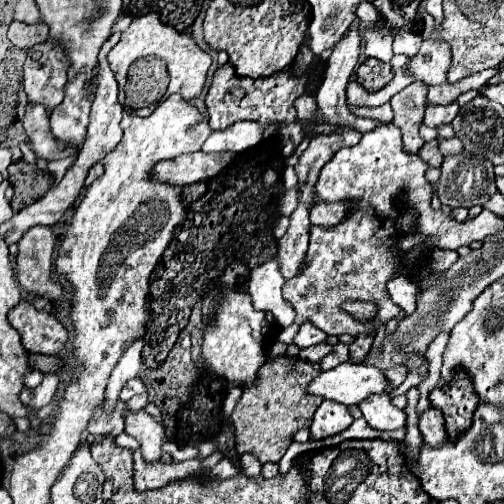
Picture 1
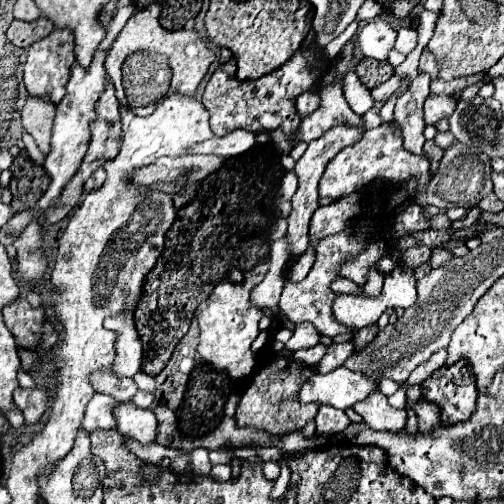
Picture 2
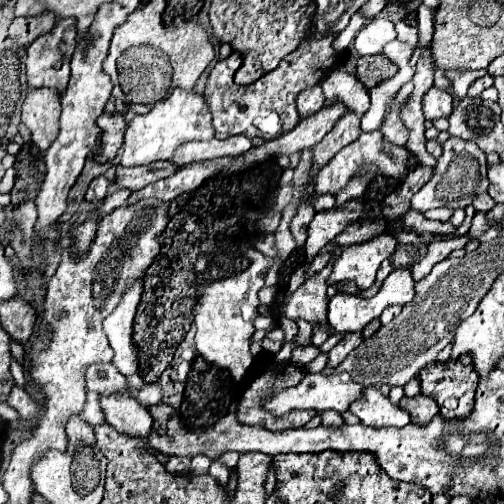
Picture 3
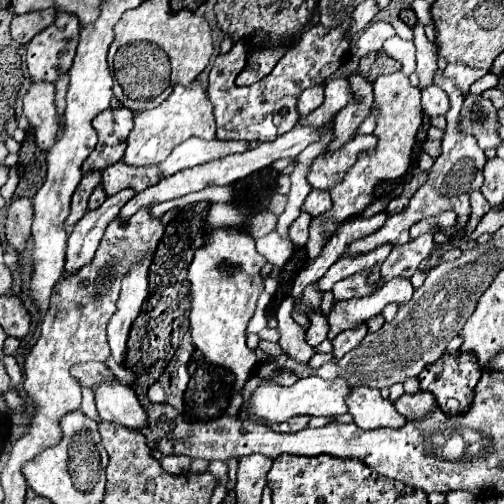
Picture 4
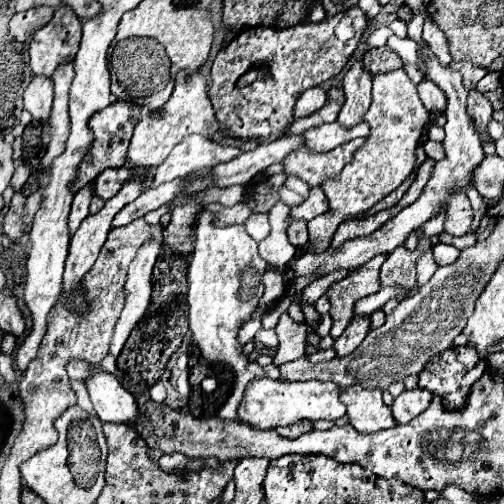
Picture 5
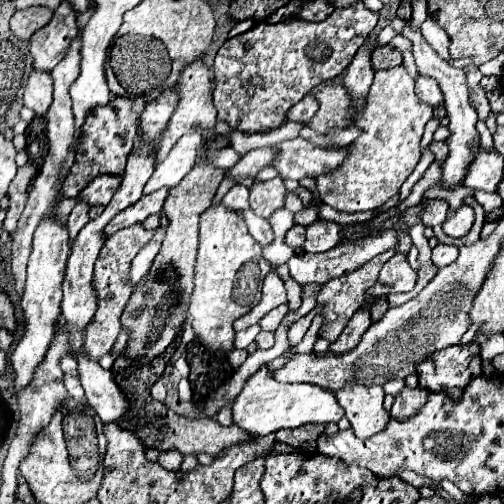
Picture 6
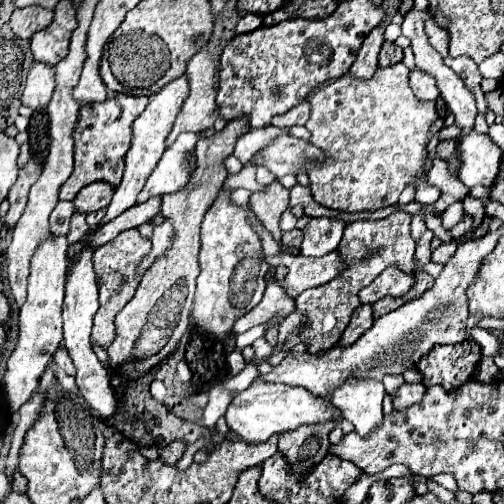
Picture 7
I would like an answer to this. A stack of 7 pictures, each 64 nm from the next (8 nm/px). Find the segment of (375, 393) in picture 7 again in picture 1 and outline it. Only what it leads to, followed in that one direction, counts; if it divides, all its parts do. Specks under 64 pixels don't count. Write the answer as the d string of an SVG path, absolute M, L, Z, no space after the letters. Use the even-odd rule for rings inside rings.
M374 394L368 396L358 404L360 412L364 414L364 420L374 430L398 430L406 424L404 410L398 410L388 394Z

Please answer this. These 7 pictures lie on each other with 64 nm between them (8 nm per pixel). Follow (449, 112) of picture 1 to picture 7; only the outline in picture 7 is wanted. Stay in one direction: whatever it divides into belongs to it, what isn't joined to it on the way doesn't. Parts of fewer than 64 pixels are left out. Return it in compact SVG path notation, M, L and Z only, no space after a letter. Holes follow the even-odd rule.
M414 68L410 72L410 88L412 92L420 98L420 100L438 100L438 88L436 88L436 82L432 76L428 76L426 72Z

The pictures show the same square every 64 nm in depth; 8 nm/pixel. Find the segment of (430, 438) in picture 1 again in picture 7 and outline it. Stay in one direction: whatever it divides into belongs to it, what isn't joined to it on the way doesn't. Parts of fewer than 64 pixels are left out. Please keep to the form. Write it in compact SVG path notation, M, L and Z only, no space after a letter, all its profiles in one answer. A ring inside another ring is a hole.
M404 382L390 396L392 396L394 408L400 410L400 408L408 408L408 406L420 402L422 396L424 396L424 392L426 392L426 386L424 384L408 384L408 382Z

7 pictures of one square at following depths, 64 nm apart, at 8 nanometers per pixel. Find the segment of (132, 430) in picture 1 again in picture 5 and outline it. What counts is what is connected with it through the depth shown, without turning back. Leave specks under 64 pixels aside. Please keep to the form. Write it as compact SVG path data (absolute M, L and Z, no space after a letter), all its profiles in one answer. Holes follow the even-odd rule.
M94 370L86 378L86 388L94 410L102 422L130 422L136 420L138 408L134 396L118 382L118 378L104 370Z

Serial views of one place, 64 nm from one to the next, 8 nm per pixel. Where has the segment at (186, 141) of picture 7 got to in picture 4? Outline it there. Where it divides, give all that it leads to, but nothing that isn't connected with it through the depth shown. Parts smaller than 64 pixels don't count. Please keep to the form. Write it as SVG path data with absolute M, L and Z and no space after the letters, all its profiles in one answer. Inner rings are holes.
M190 138L182 144L178 144L172 154L158 164L160 170L160 178L168 178L176 172L182 172L186 168L194 168L198 164L206 164L212 160L220 160L224 156L230 154L238 154L244 152L248 148L248 142L240 142L240 140L202 140L202 138Z

